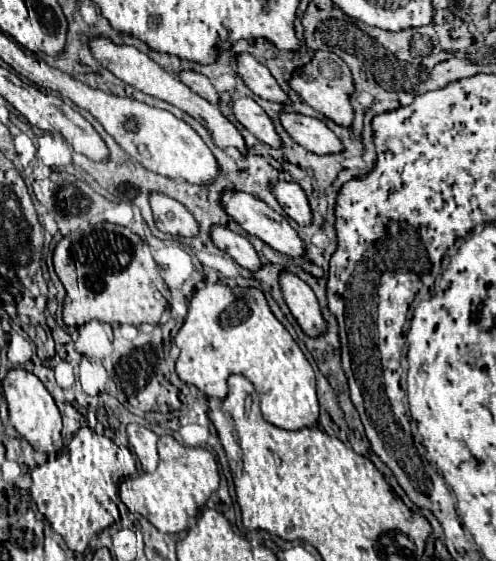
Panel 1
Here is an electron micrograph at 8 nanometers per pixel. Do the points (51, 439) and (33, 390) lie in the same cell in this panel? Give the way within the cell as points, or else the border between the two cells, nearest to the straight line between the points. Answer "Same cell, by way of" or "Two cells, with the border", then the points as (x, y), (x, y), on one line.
Same cell, by way of (45, 436)

